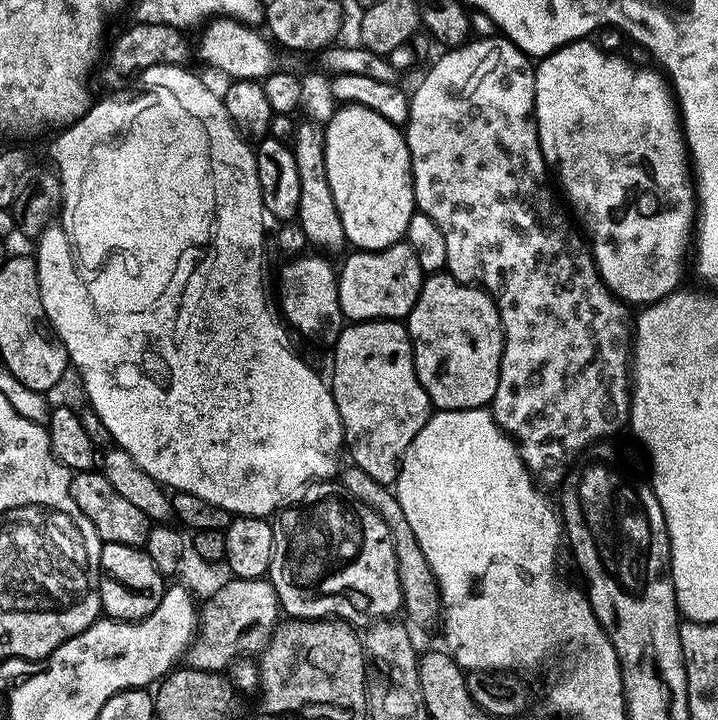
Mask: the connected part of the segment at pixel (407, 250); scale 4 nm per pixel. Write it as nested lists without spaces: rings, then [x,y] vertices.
[[[407,242],[391,244],[379,252],[356,250],[353,256],[343,257],[344,265],[338,268],[340,305],[349,321],[399,320],[412,312],[414,302],[425,282],[426,273],[418,266],[418,258]]]

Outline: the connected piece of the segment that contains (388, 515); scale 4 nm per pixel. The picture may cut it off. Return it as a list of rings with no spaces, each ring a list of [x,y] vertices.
[[[355,466],[345,467],[342,472],[343,476],[342,487],[354,498],[358,498],[362,503],[374,510],[386,522],[387,529],[391,532],[404,614],[407,614],[414,625],[422,628],[432,625],[435,621],[437,623],[442,614],[440,589],[395,493],[387,485],[375,482],[374,478],[370,477],[370,474],[366,474],[366,470]]]

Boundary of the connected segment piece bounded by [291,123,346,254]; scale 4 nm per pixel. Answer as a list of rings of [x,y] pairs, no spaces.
[[[301,123],[295,129],[291,150],[298,162],[298,182],[302,185],[302,194],[298,198],[296,214],[302,230],[306,230],[309,245],[324,254],[340,251],[343,253],[346,241],[342,230],[342,218],[338,218],[338,206],[334,206],[334,194],[330,194],[330,178],[326,178],[324,128],[320,126],[315,128],[312,124],[302,125]]]

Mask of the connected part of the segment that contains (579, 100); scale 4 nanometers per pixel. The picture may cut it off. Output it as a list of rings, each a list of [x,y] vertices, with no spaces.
[[[591,39],[573,40],[564,44],[543,57],[535,65],[536,70],[536,133],[540,139],[540,149],[544,155],[544,162],[549,169],[560,179],[564,192],[568,195],[570,203],[576,207],[580,215],[579,223],[592,231],[591,250],[596,259],[596,268],[604,279],[604,284],[618,299],[629,306],[647,306],[681,287],[680,279],[684,276],[684,259],[690,256],[690,241],[694,236],[694,225],[698,220],[698,197],[694,187],[694,176],[690,171],[690,153],[684,138],[684,130],[678,105],[669,81],[655,67],[635,68],[628,60],[623,60],[622,55],[604,51]]]

